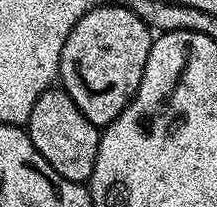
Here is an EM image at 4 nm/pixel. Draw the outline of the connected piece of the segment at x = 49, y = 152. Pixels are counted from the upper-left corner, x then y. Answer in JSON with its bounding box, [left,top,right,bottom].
[25,87,101,182]

